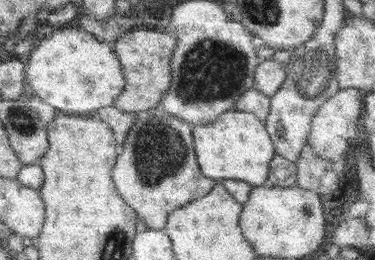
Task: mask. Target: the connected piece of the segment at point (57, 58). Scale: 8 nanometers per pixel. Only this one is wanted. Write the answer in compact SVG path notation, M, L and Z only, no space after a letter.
M61 28L45 31L33 52L27 58L27 83L34 93L58 110L78 116L96 116L104 107L115 105L115 101L123 95L128 84L126 71L119 55L112 45L101 41L94 33L79 28Z

